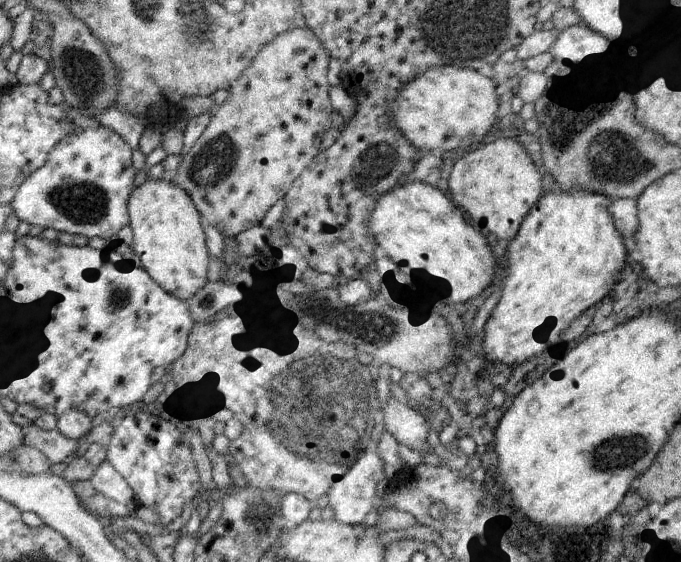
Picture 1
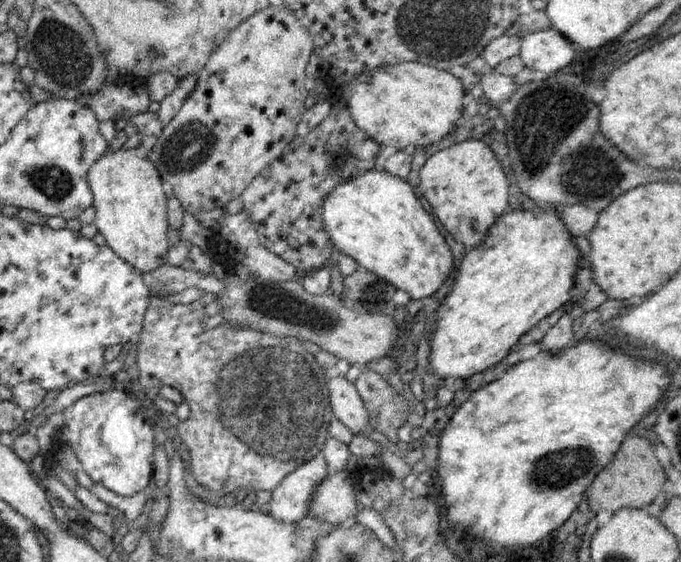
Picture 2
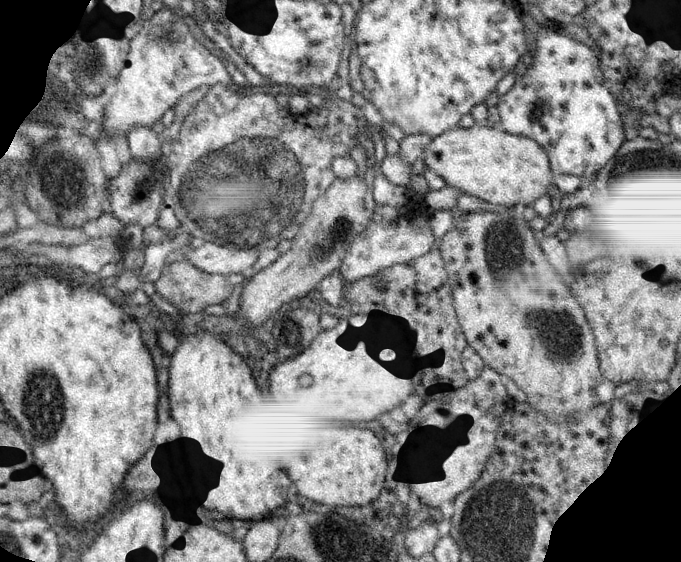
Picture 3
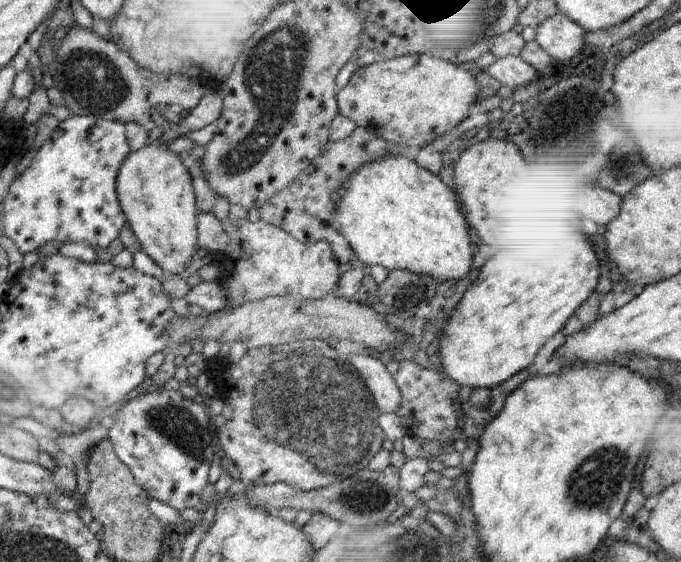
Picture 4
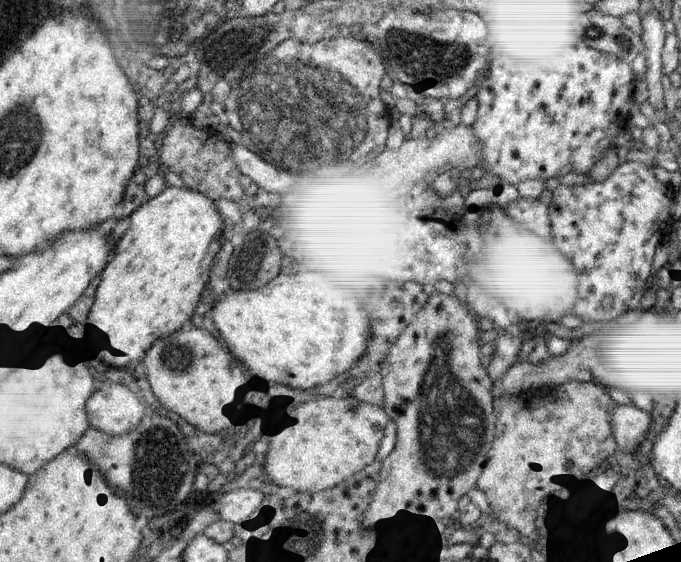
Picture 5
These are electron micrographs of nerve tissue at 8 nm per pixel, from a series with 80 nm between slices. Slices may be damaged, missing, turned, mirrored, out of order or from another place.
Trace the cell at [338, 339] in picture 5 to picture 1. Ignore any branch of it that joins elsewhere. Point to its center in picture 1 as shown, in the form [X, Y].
[427, 237]

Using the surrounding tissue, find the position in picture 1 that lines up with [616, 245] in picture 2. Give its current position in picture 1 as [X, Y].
[651, 233]

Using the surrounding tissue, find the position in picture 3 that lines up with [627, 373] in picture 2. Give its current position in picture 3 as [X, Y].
[98, 517]

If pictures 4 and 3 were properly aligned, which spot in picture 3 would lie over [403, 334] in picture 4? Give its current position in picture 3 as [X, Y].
[262, 306]

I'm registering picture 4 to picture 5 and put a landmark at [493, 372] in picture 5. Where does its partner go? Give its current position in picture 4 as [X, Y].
[220, 105]

